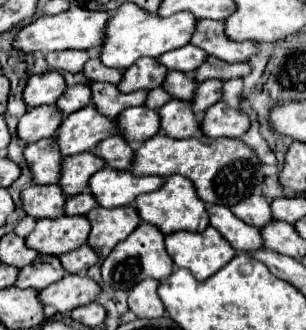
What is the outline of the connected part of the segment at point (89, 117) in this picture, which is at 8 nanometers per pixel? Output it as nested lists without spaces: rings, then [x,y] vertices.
[[[88,104],[86,108],[64,116],[56,132],[56,140],[64,156],[72,156],[94,150],[104,138],[114,134],[120,134],[118,122],[100,114],[94,104]]]

